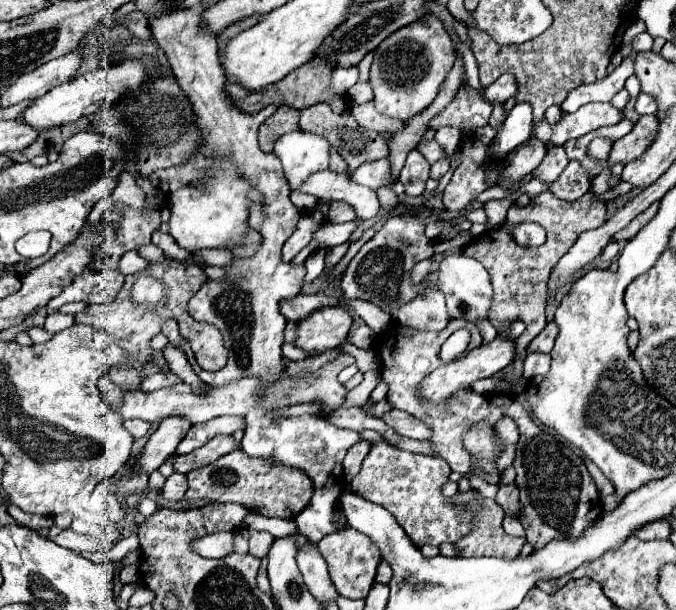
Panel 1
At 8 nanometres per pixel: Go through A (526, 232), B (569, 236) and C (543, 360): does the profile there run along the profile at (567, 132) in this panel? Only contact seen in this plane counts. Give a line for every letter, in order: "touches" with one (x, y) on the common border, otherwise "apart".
A: apart
B: apart
C: apart

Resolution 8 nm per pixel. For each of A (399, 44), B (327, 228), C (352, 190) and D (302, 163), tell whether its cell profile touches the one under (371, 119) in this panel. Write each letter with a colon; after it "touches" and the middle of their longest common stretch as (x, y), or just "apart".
A: touches (383, 114)
B: apart
C: apart
D: apart

